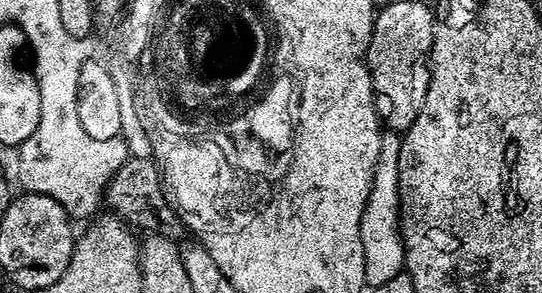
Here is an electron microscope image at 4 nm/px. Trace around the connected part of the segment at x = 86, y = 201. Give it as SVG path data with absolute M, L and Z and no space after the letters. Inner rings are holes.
M76 50L72 54L74 54L74 62L70 62L68 66L60 64L52 70L50 70L50 66L46 70L40 68L39 76L38 62L30 62L30 69L36 78L40 93L40 115L38 116L38 128L34 128L34 132L18 148L20 159L16 162L16 170L20 173L20 182L24 185L23 189L27 193L50 196L50 200L58 200L58 204L62 204L62 208L69 218L79 220L79 218L88 217L91 219L97 213L95 210L102 206L102 199L105 197L105 188L108 182L122 168L130 155L127 144L120 136L110 140L94 140L82 128L82 123L78 120L76 101L78 74L82 69L82 64L86 64L88 60L82 60L81 63L80 60L76 60Z

